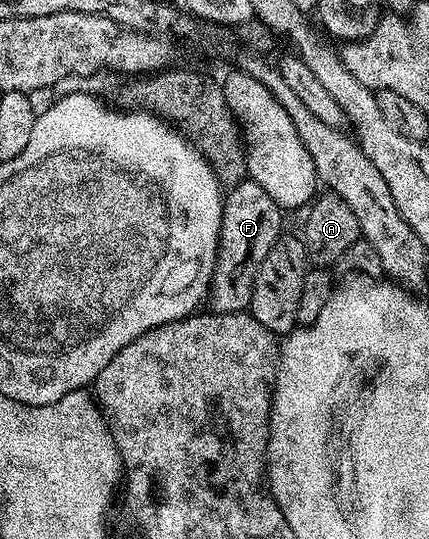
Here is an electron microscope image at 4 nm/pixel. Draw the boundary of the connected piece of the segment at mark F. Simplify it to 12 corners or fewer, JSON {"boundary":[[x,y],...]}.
{"boundary":[[246,180],[224,195],[208,305],[248,311],[283,209]]}

